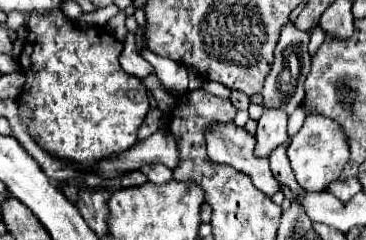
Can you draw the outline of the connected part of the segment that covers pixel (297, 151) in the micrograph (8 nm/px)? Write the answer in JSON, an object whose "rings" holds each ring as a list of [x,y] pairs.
{"rings":[[[309,112],[301,130],[293,136],[291,146],[287,148],[287,156],[291,160],[291,168],[295,172],[297,182],[307,192],[321,192],[327,188],[329,182],[339,178],[343,166],[349,162],[349,138],[343,128],[331,118],[317,112]]]}

